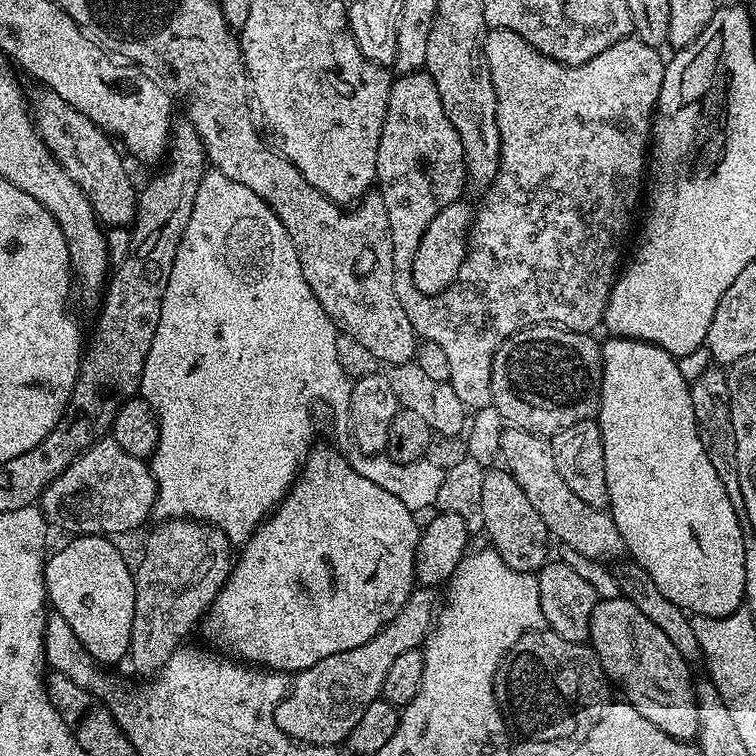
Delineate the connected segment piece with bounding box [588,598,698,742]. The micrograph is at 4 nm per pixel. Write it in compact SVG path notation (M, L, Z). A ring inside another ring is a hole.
M623 598L597 599L590 618L590 646L600 658L604 675L609 681L624 687L622 696L658 730L676 740L697 739L698 706L694 676L688 673L689 661L674 648L658 626L654 626L634 602ZM617 680L617 681L616 681Z

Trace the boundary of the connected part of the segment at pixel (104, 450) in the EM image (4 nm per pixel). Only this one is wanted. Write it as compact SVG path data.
M111 438L91 444L63 474L42 493L38 507L49 525L60 519L84 534L115 537L115 532L132 532L153 515L156 480L145 461L126 454Z

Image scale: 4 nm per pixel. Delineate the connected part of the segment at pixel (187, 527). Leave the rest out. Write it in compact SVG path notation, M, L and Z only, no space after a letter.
M165 520L155 525L157 528L149 534L144 540L144 557L140 560L140 565L135 565L134 575L136 577L136 593L134 594L134 626L130 630L130 646L128 647L128 656L132 660L132 668L137 672L137 677L152 678L156 673L162 670L162 666L166 666L166 662L170 662L170 658L176 652L176 649L185 643L184 640L188 636L188 631L192 627L199 625L203 621L207 611L212 607L212 603L216 600L216 595L222 590L224 583L228 581L228 573L232 571L234 560L234 548L229 538L224 532L218 528L213 528L211 524L205 524L198 520Z

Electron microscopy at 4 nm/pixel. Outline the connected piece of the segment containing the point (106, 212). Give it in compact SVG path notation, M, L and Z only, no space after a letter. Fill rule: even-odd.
M36 86L30 92L30 111L36 131L44 139L44 144L56 156L66 174L70 174L70 178L74 178L74 182L84 191L101 225L111 229L131 225L136 219L138 188L137 185L132 185L132 180L128 177L121 149L108 134L90 118L86 118L86 114L74 110L70 102L58 98L52 88Z

